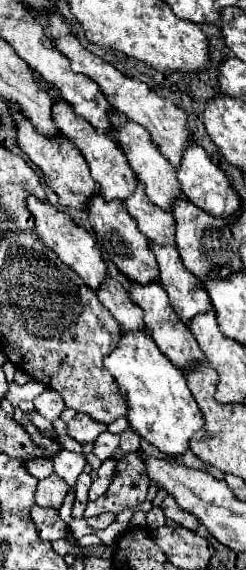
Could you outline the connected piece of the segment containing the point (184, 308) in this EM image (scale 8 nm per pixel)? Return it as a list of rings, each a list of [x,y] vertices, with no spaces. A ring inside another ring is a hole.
[[[151,245],[151,251],[155,253],[159,263],[161,285],[183,323],[189,323],[197,313],[213,309],[201,281],[191,271],[185,271],[185,265],[177,255],[177,247]]]

